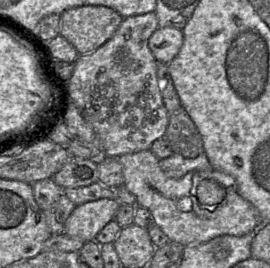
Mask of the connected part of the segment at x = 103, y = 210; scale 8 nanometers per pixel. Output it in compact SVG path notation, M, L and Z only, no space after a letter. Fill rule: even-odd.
M101 198L76 205L65 222L64 233L83 242L94 240L110 221L115 220L120 203Z

